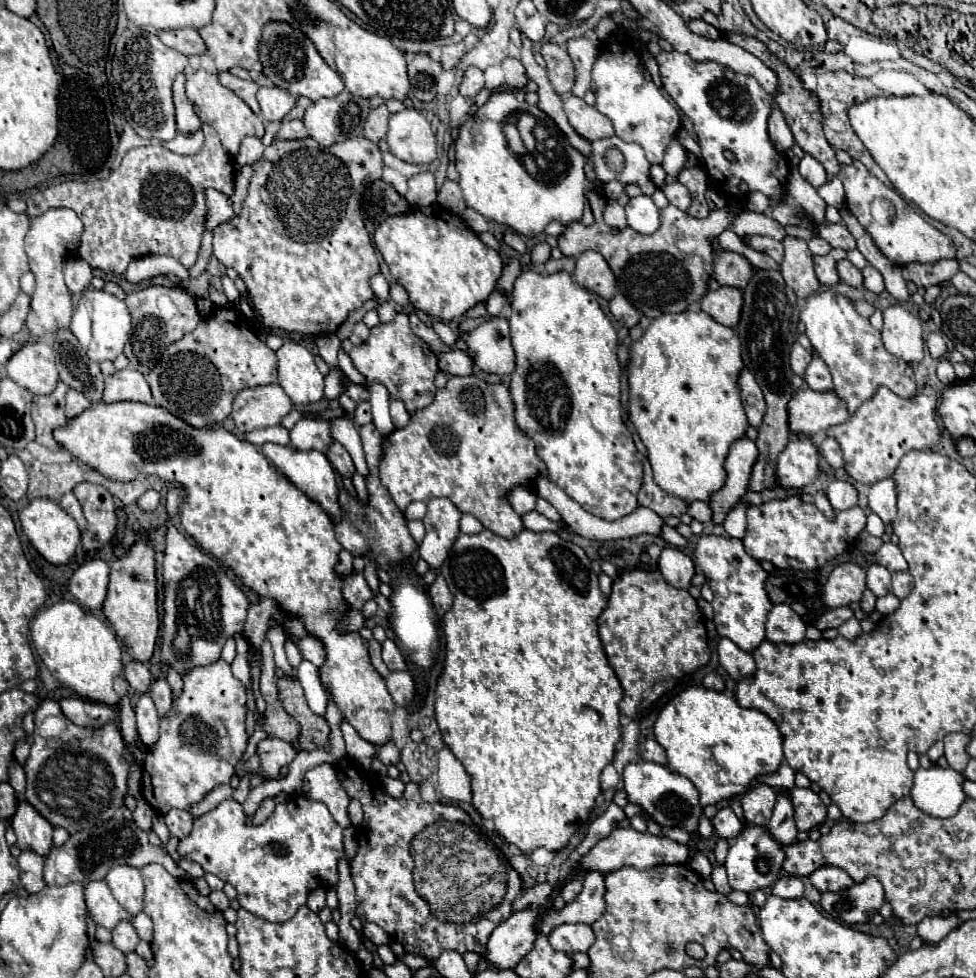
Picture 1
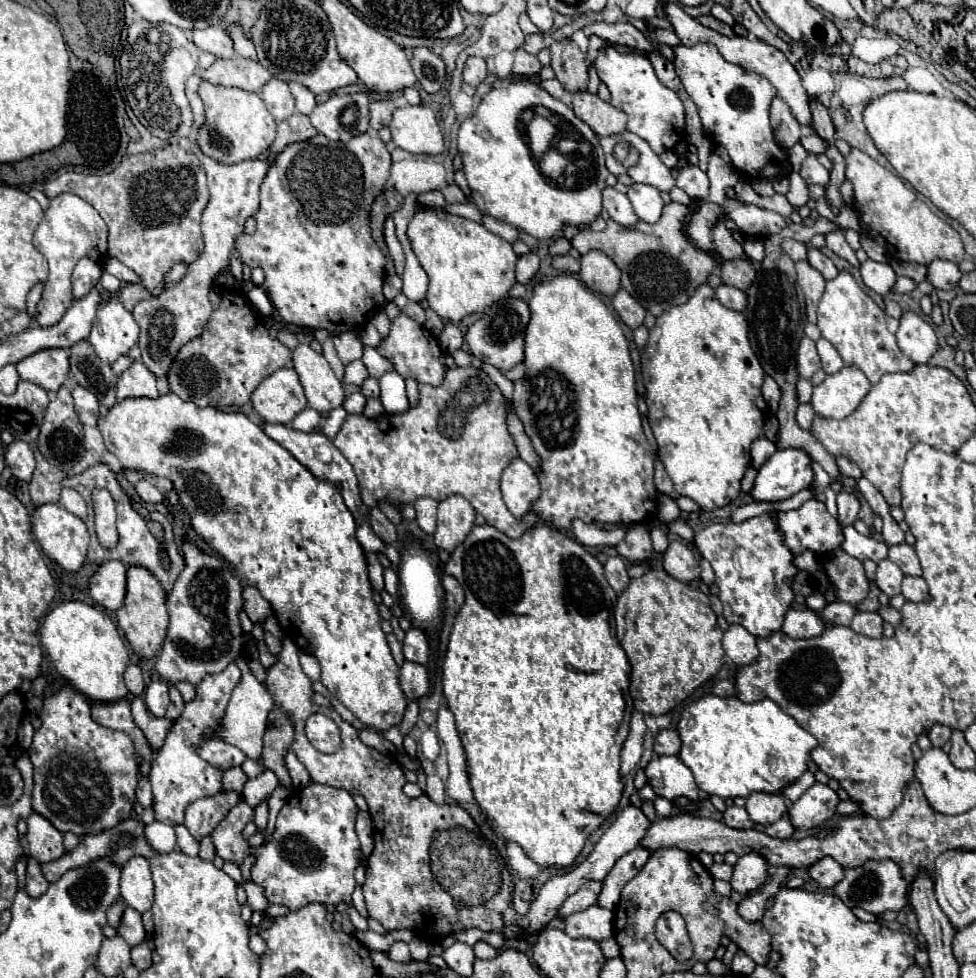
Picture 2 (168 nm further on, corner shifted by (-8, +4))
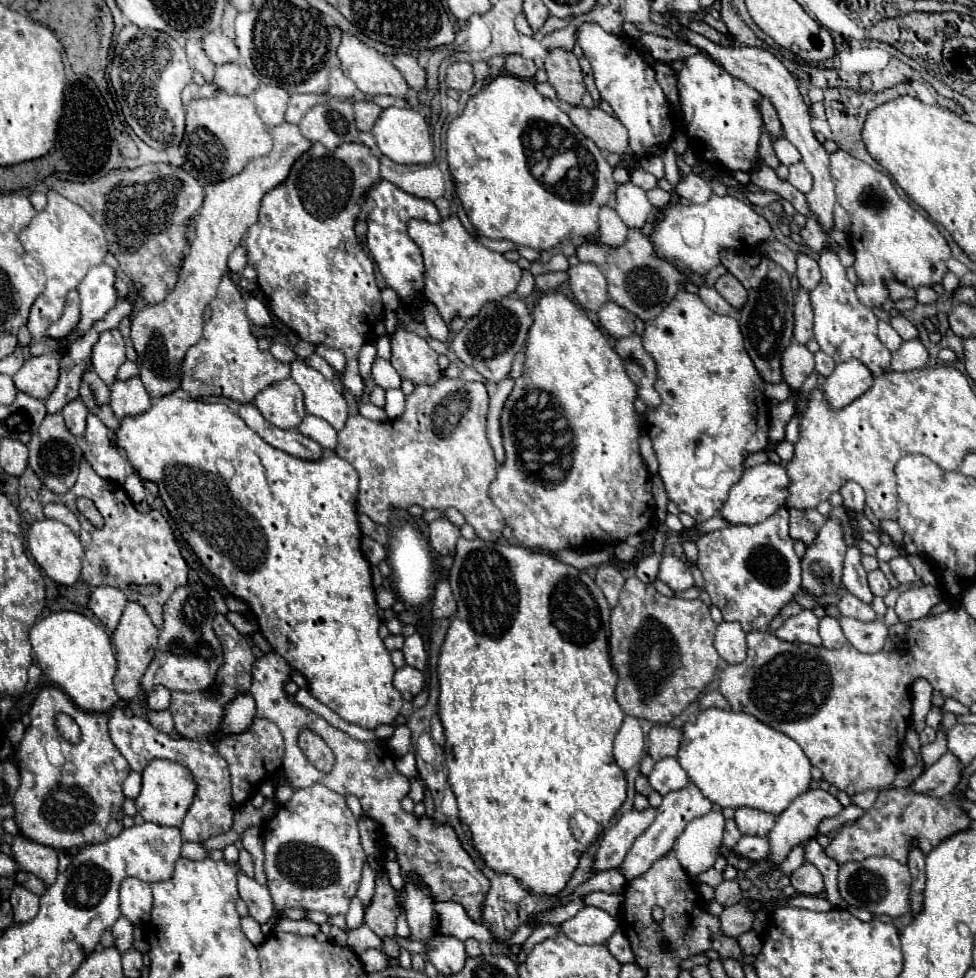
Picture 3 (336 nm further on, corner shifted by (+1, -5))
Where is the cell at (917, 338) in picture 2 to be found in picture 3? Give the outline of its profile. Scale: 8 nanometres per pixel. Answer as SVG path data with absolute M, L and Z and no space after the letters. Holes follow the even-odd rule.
M909 340L903 342L897 352L893 352L891 360L891 370L895 372L911 372L911 370L921 370L929 362L929 354L925 346L919 340Z

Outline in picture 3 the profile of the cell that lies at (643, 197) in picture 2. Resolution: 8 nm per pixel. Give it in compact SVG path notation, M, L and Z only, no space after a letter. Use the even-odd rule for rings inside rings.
M633 182L619 184L615 192L615 202L617 202L617 214L629 228L643 228L653 210L651 202L645 196L645 190L635 186Z

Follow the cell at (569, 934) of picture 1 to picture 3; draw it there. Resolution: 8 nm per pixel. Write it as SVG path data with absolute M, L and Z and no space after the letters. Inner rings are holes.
M585 906L577 916L561 924L565 936L577 944L605 944L615 928L617 920L595 906Z

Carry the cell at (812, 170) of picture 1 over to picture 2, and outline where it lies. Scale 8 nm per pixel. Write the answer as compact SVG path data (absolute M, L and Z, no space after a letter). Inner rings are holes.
M808 155L808 157L804 159L802 169L800 169L800 175L802 175L802 179L804 179L808 185L816 183L816 185L822 185L822 187L824 187L824 185L830 181L828 169L818 161L816 155Z

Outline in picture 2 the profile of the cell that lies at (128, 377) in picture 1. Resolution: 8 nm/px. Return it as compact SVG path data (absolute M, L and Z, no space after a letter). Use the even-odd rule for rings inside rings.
M132 363L116 383L116 397L158 397L156 389L156 377L152 371L148 371L142 363Z

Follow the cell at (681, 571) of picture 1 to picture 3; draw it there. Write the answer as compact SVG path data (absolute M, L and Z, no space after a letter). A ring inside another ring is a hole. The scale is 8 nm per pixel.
M663 554L657 578L661 582L665 582L675 592L683 592L683 590L693 586L693 576L691 576L689 566L673 554Z

